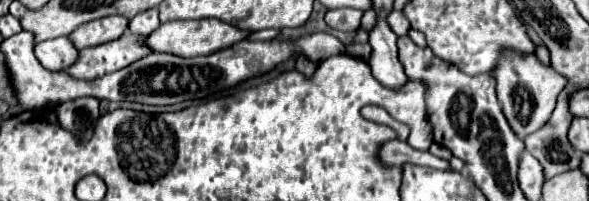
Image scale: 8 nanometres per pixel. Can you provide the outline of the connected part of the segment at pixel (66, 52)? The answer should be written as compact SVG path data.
M58 37L50 41L42 41L34 47L34 55L40 61L40 65L48 71L62 71L78 59L78 51L74 51L74 45L68 37Z

